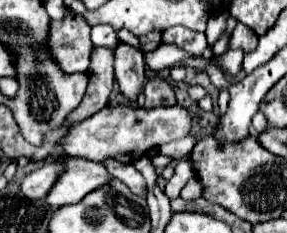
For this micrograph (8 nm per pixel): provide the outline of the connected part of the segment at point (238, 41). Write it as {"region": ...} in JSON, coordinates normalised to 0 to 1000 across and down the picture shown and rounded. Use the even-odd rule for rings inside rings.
{"region":[[[822,103],[808,163],[801,163],[801,206],[850,206],[850,223],[871,223],[885,215],[892,189],[899,189],[899,155],[871,120]]]}

